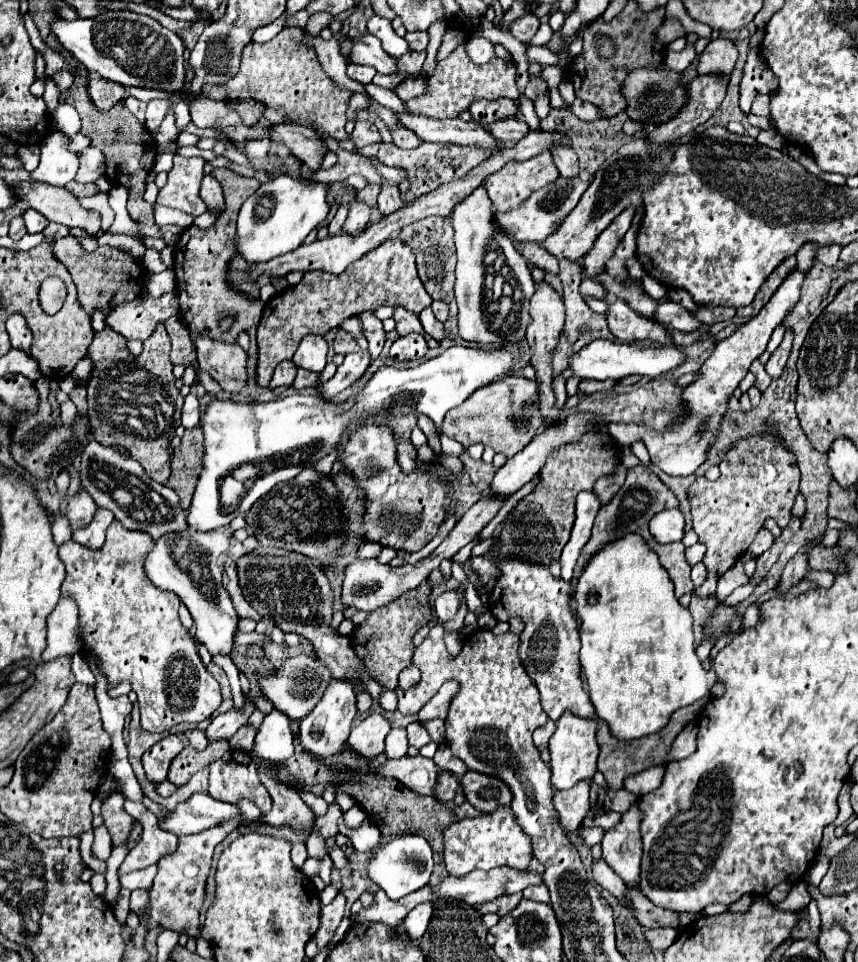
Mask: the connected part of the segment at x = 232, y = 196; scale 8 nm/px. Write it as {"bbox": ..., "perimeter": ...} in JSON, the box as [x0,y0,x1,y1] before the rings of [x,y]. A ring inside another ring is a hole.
{"bbox":[174,168,264,342],"perimeter":[[[214,168],[210,174],[224,188],[226,210],[216,220],[214,226],[210,226],[206,230],[190,226],[182,232],[182,236],[174,248],[174,252],[176,252],[176,258],[174,258],[176,294],[180,300],[180,314],[192,334],[208,332],[214,340],[236,342],[236,336],[240,332],[248,330],[250,326],[258,326],[258,322],[262,318],[262,310],[264,310],[264,304],[260,300],[252,300],[240,292],[234,292],[226,282],[228,260],[236,254],[234,252],[234,234],[236,234],[238,210],[240,210],[242,202],[258,190],[260,182],[256,178],[242,178],[234,172],[230,172],[228,168]],[[224,316],[234,316],[234,324],[226,332],[222,332],[218,326],[218,322]]]}

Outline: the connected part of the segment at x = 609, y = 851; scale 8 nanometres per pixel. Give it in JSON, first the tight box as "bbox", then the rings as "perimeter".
{"bbox":[602,802,642,888],"perimeter":[[[638,802],[630,806],[620,818],[620,824],[610,828],[602,838],[602,856],[606,864],[620,874],[628,888],[636,888],[640,882],[640,856],[642,856],[642,838],[640,838],[640,820],[642,812]]]}

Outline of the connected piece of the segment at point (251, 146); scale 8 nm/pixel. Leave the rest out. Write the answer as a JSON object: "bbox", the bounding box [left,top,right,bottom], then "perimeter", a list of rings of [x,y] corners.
{"bbox":[248,138,268,158],"perimeter":[[[268,138],[248,142],[248,156],[250,158],[264,158],[268,154]]]}

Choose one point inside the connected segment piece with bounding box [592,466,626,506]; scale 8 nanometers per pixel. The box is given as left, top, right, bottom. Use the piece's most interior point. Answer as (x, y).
(606, 487)

